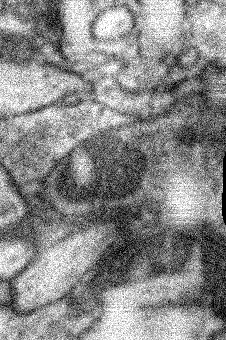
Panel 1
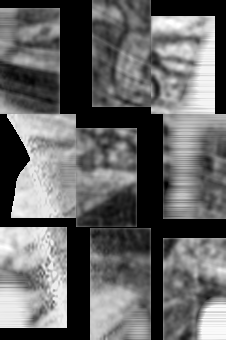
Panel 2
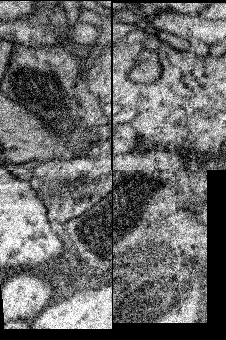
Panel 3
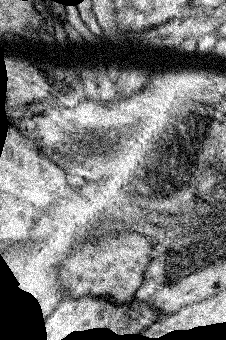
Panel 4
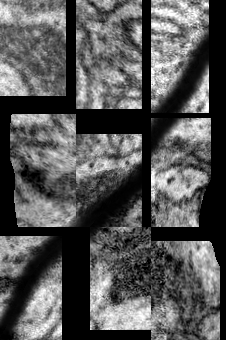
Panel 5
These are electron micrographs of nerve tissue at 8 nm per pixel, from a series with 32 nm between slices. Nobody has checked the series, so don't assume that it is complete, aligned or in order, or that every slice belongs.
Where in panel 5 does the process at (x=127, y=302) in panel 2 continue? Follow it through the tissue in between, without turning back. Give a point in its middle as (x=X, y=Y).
(x=27, y=317)

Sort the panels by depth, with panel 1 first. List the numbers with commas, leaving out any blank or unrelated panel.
1, 2, 3, 4, 5

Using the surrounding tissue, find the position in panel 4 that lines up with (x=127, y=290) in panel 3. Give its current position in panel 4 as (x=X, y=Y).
(x=177, y=241)

